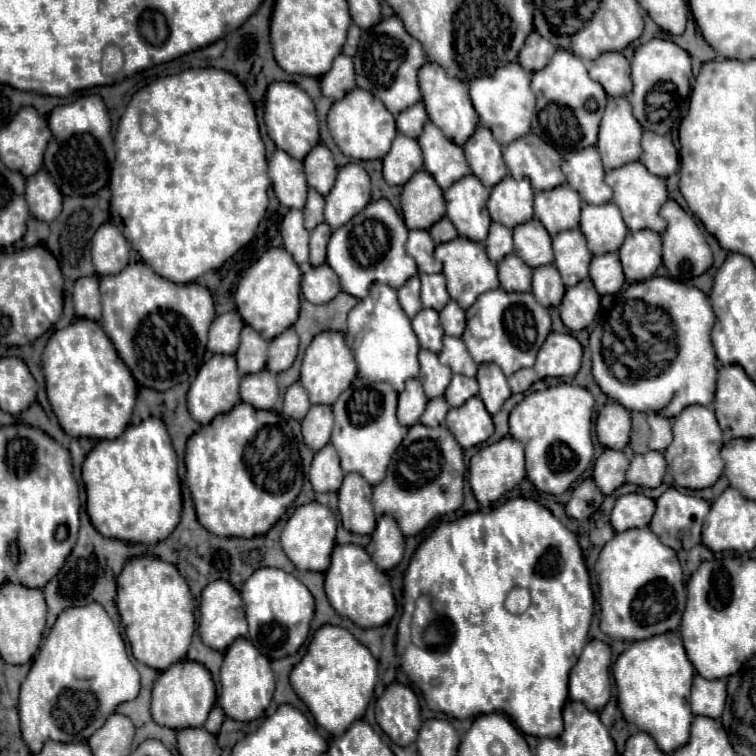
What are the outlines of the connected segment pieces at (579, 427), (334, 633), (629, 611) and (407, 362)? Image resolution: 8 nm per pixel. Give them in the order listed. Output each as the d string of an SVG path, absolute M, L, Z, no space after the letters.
M561 383L545 391L535 391L527 395L511 411L511 437L525 445L527 479L539 491L551 495L565 493L571 487L571 483L577 481L593 461L591 409L593 395L585 387Z
M337 625L321 627L311 639L307 655L291 671L291 685L297 697L309 707L317 725L331 735L343 735L355 719L363 717L373 697L375 683L377 683L375 657L347 629Z
M649 527L629 529L617 533L599 553L595 563L599 573L599 605L601 605L601 631L613 639L621 641L641 641L653 635L661 635L667 631L675 631L681 623L681 615L685 611L685 579L683 569L679 565L677 553L671 547L665 547Z
M373 283L369 295L349 311L345 343L353 351L359 375L363 379L369 379L369 383L385 381L397 393L401 393L405 389L405 381L419 375L417 351L421 347L409 323L411 319L405 315L405 311L401 311L401 305L397 303L397 291L383 283Z

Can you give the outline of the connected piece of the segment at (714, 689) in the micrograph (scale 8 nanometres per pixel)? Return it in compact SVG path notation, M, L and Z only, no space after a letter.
M695 675L691 687L691 709L693 715L705 715L719 719L727 703L727 683L721 679L709 681L701 675Z

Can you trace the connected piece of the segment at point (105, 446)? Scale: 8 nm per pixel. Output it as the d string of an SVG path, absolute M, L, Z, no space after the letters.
M151 417L141 425L129 425L125 433L113 441L99 441L83 463L83 481L87 489L87 513L91 523L101 535L109 539L155 545L165 541L181 519L183 501L181 481L177 475L177 455L165 423L157 417Z

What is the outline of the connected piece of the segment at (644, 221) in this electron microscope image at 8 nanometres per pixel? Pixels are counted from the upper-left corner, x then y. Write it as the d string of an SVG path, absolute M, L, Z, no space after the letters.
M635 161L635 163L627 163L625 167L607 171L605 183L613 189L613 203L621 209L623 221L629 227L629 231L641 231L641 229L651 229L657 233L665 231L665 219L659 217L659 209L669 199L665 179L651 175L643 163Z

